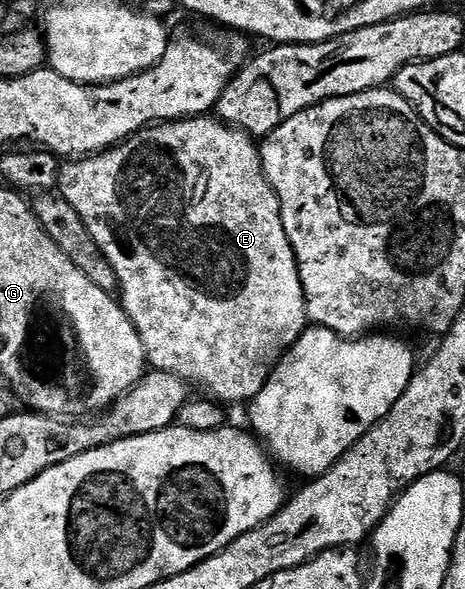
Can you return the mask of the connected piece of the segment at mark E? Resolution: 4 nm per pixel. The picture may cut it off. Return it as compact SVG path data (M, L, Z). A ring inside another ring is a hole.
M216 116L157 122L155 126L145 126L137 134L131 134L126 141L111 146L109 150L89 154L86 158L65 161L60 167L58 194L72 205L78 216L82 216L82 224L86 224L98 248L106 256L106 260L110 260L119 286L119 301L126 316L140 333L147 365L151 369L178 376L193 387L201 386L204 389L201 391L208 398L221 404L251 403L258 392L262 392L266 380L272 375L272 369L280 363L285 352L299 340L309 325L294 248L286 236L286 228L282 228L280 201L274 188L266 180L260 163L260 148L252 135L221 122Z

